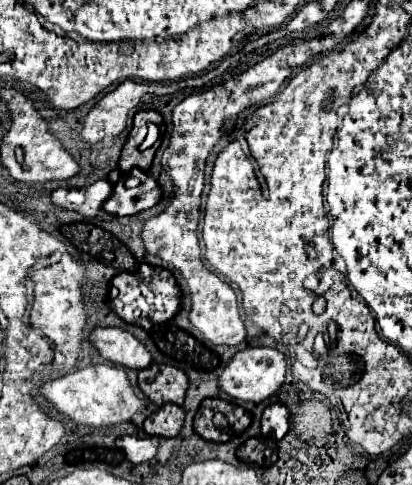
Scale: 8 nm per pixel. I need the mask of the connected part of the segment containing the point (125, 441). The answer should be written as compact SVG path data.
M124 434L120 438L116 438L116 446L126 454L126 458L132 464L140 464L150 460L156 454L158 448L158 436L146 436L146 438L136 438L130 434Z

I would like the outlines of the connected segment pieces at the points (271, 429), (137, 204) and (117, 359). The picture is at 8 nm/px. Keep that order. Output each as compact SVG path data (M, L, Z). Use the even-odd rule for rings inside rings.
M270 404L262 412L260 432L262 436L282 440L284 434L288 432L288 408L284 404Z
M132 168L126 176L114 182L112 196L104 202L104 212L116 216L130 216L142 210L152 208L160 200L160 186L144 170ZM128 178L134 178L138 184L128 186Z
M94 328L90 332L90 344L102 358L126 368L142 370L152 364L152 356L144 344L122 328Z

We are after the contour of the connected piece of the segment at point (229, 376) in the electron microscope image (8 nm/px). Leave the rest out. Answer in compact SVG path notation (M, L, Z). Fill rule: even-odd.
M244 348L232 356L228 366L218 374L218 386L232 398L244 402L262 402L284 384L286 360L284 354L272 348Z

